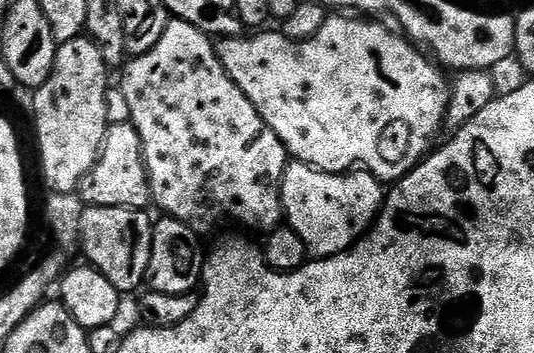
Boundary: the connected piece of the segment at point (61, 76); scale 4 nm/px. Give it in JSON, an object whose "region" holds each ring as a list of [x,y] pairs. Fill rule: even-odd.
{"region":[[[81,37],[66,41],[56,48],[54,69],[41,87],[35,88],[30,115],[36,118],[36,143],[40,146],[40,171],[49,192],[73,194],[80,182],[96,167],[104,138],[110,126],[106,117],[106,93],[110,86],[110,68],[102,61],[102,53],[92,39]]]}

